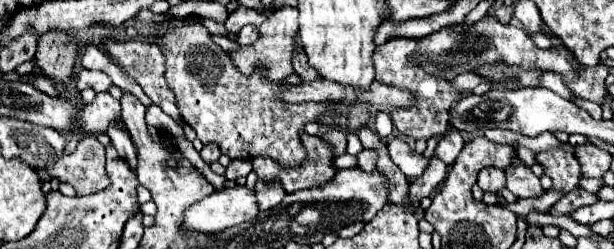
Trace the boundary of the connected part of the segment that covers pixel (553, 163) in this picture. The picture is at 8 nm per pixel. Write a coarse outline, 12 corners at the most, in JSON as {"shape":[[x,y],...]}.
{"shape":[[557,146],[537,160],[555,190],[571,192],[581,166],[569,150]]}

